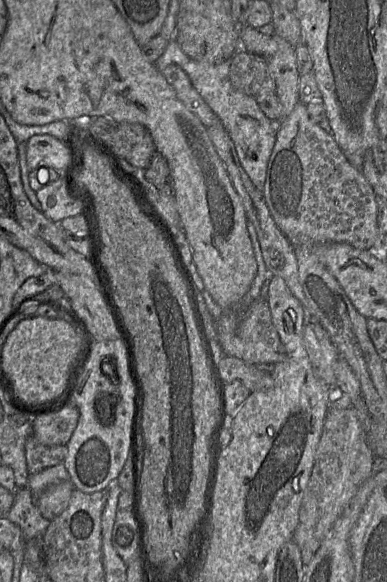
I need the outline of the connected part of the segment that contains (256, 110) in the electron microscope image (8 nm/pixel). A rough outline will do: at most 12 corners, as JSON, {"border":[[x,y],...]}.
{"border":[[171,38],[154,64],[175,64],[221,120],[262,192],[278,123],[229,77],[231,59],[193,60]]}

